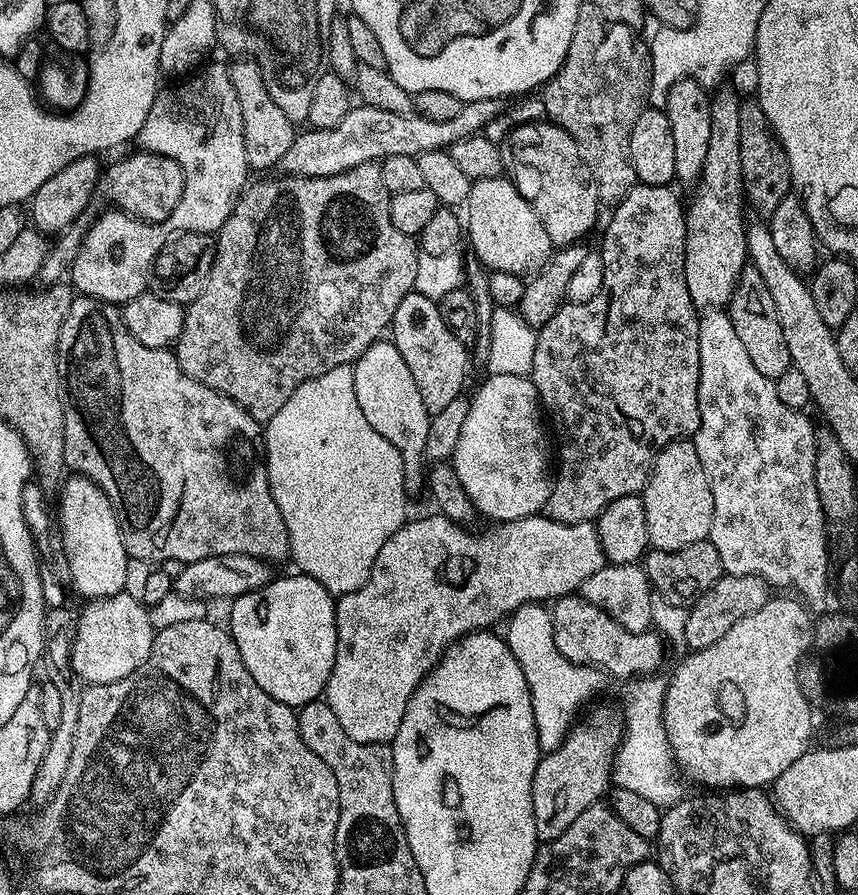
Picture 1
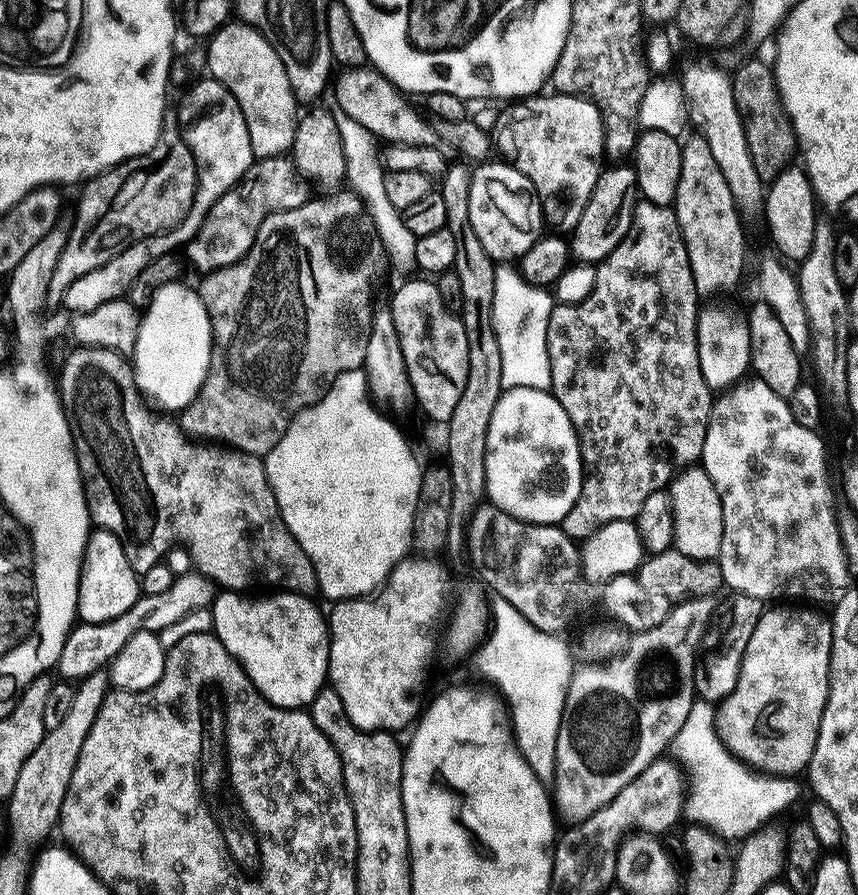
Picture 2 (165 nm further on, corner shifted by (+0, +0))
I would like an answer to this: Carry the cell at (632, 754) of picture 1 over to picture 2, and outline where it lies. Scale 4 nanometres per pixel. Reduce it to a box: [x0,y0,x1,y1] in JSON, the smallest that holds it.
[670,699,800,840]

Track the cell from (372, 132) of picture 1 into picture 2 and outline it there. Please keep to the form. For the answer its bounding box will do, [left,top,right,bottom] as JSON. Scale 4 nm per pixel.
[186,155,305,274]

